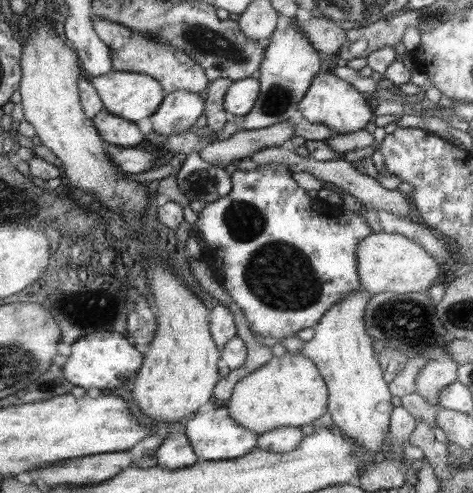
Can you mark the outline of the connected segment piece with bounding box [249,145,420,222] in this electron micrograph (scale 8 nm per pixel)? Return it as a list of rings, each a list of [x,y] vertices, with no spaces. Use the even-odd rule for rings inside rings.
[[[283,145],[262,148],[258,152],[255,152],[250,158],[256,162],[256,164],[270,164],[271,162],[279,162],[287,166],[292,172],[297,174],[312,174],[316,178],[325,180],[326,182],[332,182],[342,188],[348,194],[355,196],[361,203],[368,205],[369,207],[374,207],[375,209],[382,209],[387,211],[392,211],[397,215],[404,215],[406,218],[409,218],[411,221],[420,222],[419,216],[417,216],[417,207],[414,204],[411,204],[411,200],[408,195],[403,194],[402,192],[396,190],[390,190],[384,188],[384,185],[380,184],[375,178],[371,176],[366,176],[362,174],[357,168],[354,168],[351,164],[352,162],[346,161],[344,158],[329,160],[329,161],[319,161],[315,158],[308,156],[300,156],[296,153],[295,148],[287,149]]]

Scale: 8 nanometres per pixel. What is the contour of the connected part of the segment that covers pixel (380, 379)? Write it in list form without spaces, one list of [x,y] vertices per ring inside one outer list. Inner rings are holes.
[[[360,288],[337,302],[314,326],[314,337],[302,342],[300,353],[319,367],[328,385],[331,399],[328,414],[334,421],[334,429],[338,434],[354,439],[368,455],[374,455],[386,448],[388,422],[394,406],[390,383],[383,377],[382,364],[372,349],[373,338],[367,330],[366,308],[370,295]]]

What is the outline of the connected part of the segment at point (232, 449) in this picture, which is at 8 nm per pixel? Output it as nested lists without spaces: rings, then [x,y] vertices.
[[[225,404],[215,405],[210,410],[201,411],[200,414],[189,418],[186,422],[186,431],[188,431],[188,441],[195,447],[196,457],[200,462],[232,461],[252,453],[259,444],[259,438],[254,433],[236,425],[236,420],[231,417]]]

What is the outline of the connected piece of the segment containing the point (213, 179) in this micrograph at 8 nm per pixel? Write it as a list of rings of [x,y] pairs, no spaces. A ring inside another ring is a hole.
[[[197,152],[187,155],[176,176],[180,190],[190,201],[218,200],[226,196],[233,185],[226,168],[206,162]]]

